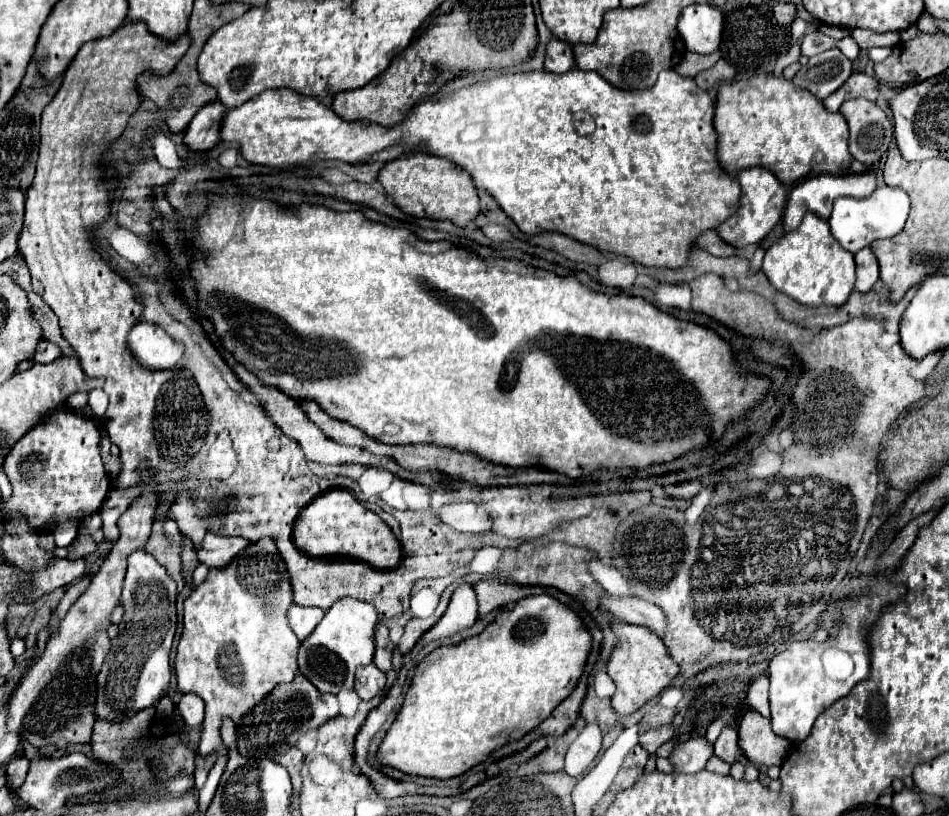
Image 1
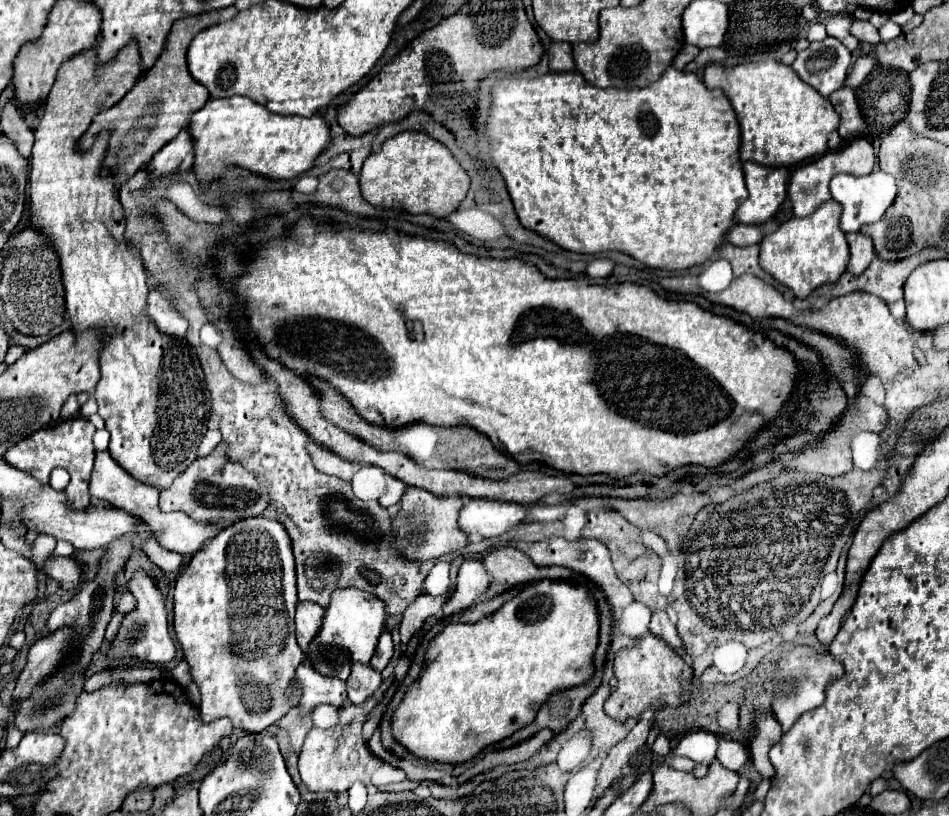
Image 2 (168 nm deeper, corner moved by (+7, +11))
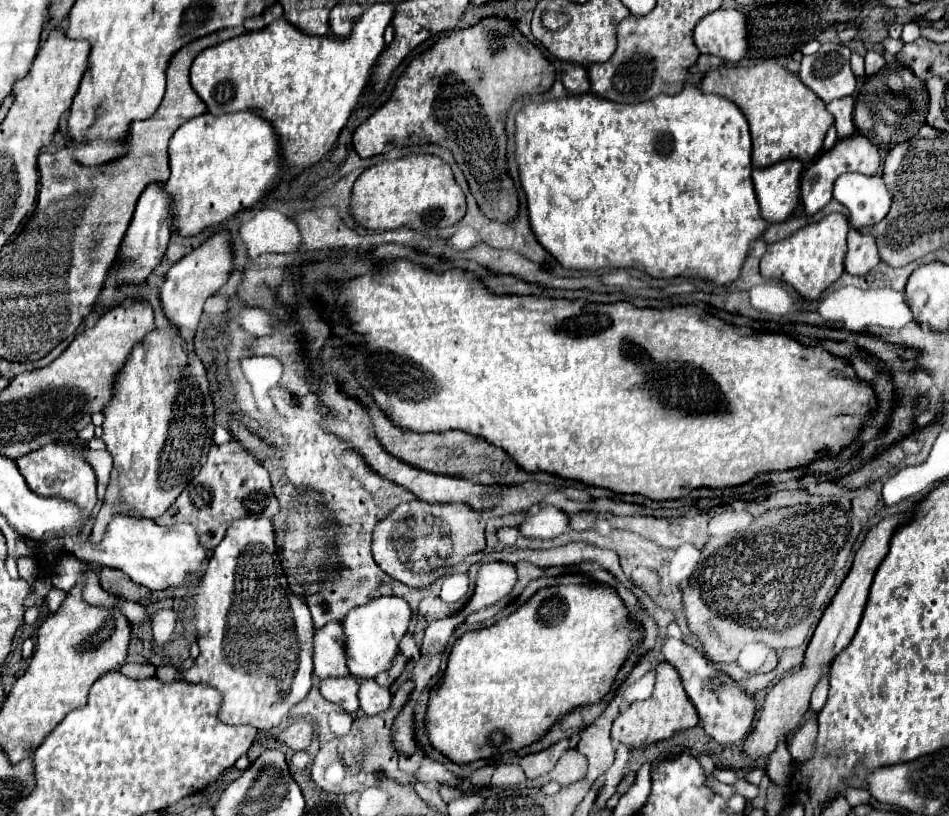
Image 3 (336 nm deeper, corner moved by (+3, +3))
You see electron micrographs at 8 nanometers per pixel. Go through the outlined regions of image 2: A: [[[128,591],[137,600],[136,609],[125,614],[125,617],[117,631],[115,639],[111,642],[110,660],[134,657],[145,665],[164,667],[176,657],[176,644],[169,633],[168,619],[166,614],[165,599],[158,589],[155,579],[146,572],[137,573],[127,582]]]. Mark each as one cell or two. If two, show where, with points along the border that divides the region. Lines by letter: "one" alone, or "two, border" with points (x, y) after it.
A: one

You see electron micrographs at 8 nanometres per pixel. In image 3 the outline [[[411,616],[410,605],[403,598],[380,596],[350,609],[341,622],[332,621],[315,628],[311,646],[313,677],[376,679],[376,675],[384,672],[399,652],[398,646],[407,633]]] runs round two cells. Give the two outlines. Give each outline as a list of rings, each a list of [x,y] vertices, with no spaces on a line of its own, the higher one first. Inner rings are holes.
[[[380,596],[368,604],[350,609],[341,620],[349,676],[376,679],[376,675],[384,672],[399,652],[398,646],[407,633],[411,616],[410,605],[395,596]]]
[[[328,622],[312,635],[313,677],[349,676],[341,622]]]

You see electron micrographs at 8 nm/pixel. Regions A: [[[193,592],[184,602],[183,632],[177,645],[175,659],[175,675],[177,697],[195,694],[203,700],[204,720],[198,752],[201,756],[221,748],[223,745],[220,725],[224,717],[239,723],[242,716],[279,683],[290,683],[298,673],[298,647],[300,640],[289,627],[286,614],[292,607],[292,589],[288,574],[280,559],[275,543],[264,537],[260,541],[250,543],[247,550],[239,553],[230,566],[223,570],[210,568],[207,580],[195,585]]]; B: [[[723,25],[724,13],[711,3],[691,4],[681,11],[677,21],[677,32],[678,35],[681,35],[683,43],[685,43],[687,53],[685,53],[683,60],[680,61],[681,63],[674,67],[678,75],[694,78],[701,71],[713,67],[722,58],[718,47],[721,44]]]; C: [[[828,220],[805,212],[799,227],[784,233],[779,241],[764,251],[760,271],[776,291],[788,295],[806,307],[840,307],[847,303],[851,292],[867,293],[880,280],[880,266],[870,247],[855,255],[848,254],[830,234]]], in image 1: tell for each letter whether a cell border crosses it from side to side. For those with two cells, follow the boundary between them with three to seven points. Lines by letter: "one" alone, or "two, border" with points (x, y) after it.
A: one
B: two, border (717, 50), (706, 54), (694, 51), (687, 52)
C: two, border (854, 255), (855, 272), (854, 289)

